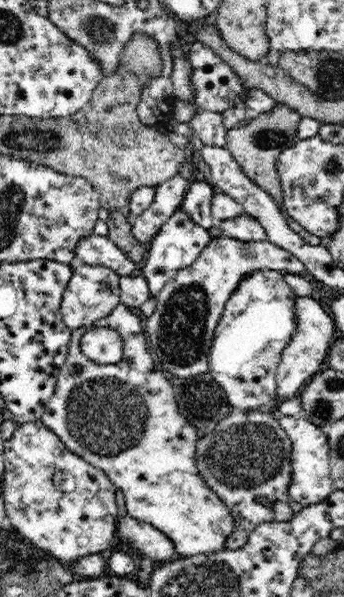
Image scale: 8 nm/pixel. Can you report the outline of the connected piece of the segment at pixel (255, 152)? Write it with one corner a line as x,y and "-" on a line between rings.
276,103
273,110
250,117
246,122
237,124
226,131
226,148
247,176
269,193
276,203
282,202
282,190
278,184
277,156
286,147
297,144
297,126
301,115
285,104

